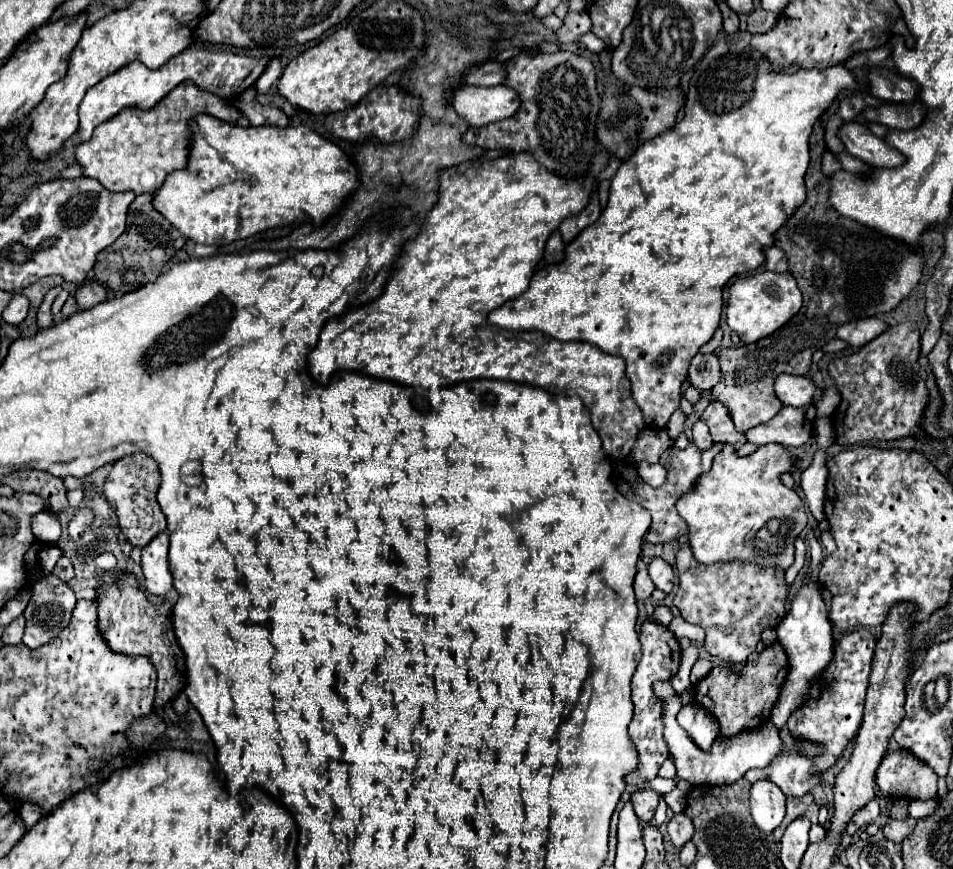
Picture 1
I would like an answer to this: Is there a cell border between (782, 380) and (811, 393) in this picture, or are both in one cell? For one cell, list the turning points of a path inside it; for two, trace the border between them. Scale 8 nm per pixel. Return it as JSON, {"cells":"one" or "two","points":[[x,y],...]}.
{"cells":"one","points":[[804,394]]}

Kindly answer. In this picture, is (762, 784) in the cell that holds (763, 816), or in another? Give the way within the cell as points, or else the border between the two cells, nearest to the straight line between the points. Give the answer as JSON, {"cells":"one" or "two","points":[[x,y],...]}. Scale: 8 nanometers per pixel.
{"cells":"one","points":[[763,800]]}

